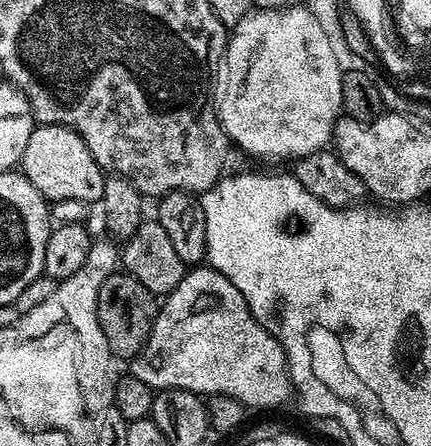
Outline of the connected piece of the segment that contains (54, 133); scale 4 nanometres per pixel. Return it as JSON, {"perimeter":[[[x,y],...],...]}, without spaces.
{"perimeter":[[[63,124],[38,125],[32,129],[20,162],[20,172],[50,203],[64,199],[80,199],[87,203],[101,202],[107,178],[96,159],[92,159],[92,153],[88,151],[81,135]]]}

